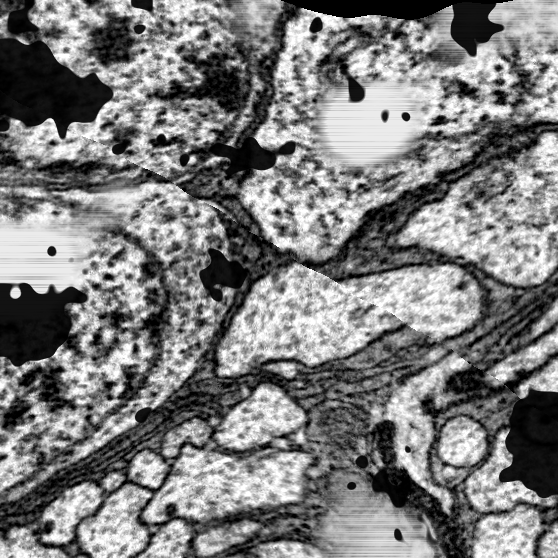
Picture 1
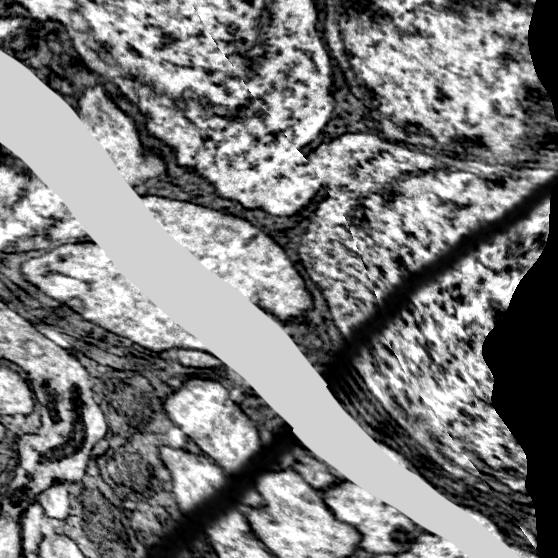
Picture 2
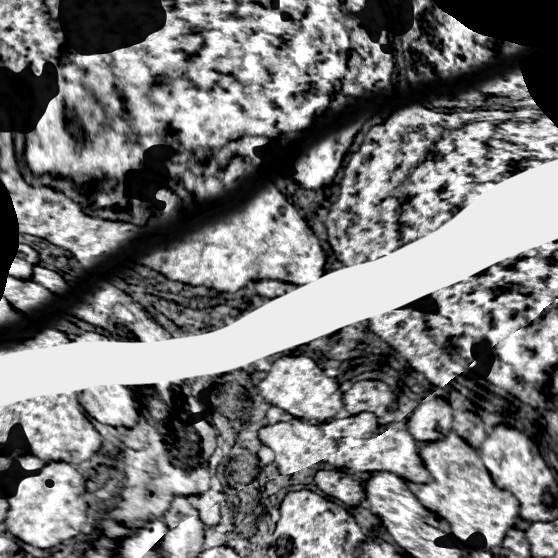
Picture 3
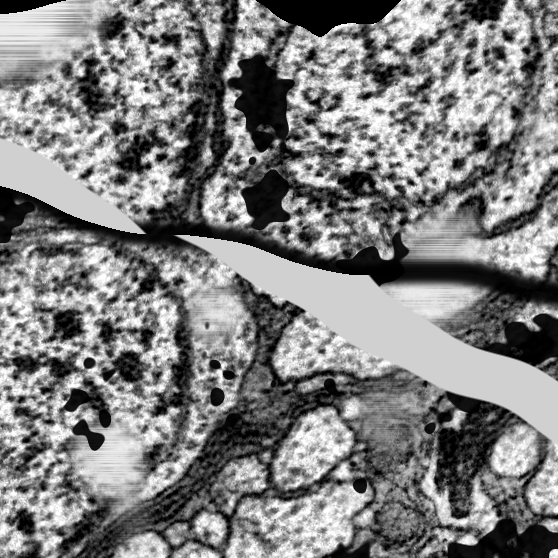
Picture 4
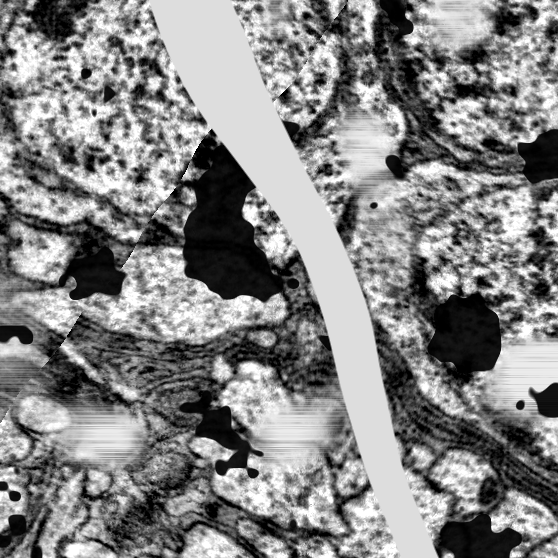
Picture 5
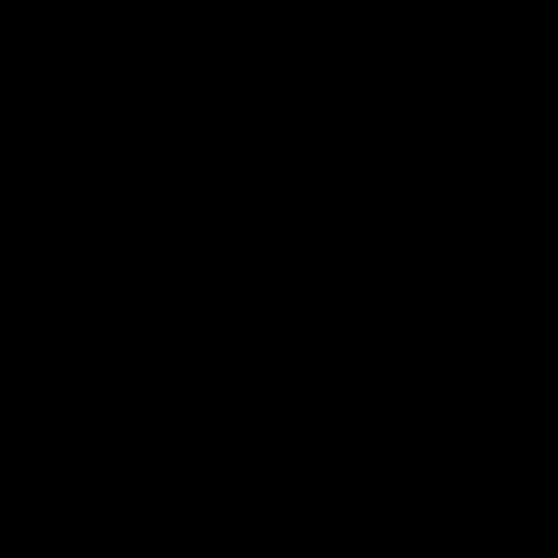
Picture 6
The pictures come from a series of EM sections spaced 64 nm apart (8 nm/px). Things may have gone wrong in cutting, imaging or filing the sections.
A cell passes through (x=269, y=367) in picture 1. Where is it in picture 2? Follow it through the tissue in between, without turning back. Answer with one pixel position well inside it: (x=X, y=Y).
(x=187, y=357)

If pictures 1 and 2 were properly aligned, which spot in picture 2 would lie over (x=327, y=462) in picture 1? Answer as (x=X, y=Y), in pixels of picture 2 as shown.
(x=154, y=451)

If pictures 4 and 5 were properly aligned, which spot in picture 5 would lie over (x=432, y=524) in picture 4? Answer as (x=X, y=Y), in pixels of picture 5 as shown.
(x=133, y=469)

